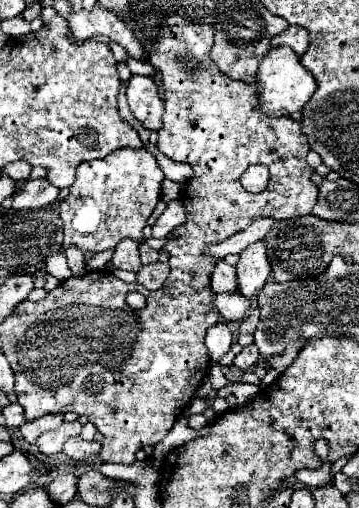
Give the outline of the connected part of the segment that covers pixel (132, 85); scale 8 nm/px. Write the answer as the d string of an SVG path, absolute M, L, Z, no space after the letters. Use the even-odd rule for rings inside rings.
M133 74L127 84L127 100L133 116L141 120L143 126L147 126L149 130L161 128L161 116L165 106L153 78Z

